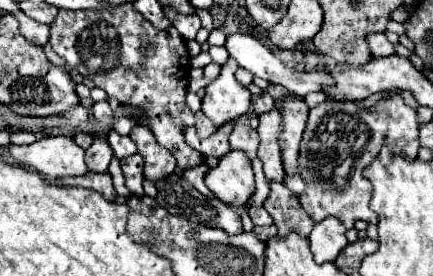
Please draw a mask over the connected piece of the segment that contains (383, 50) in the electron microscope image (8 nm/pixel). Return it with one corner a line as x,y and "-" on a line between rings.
368,34
366,44
372,56
392,56
394,54
394,44
390,44
384,34

